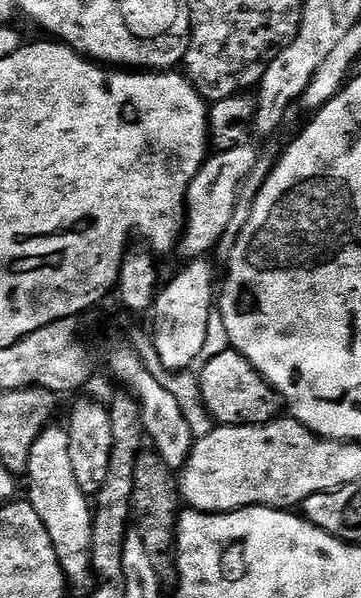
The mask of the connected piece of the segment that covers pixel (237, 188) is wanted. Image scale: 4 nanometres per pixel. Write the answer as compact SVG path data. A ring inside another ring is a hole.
M246 142L226 152L213 152L199 170L199 174L195 174L185 195L185 230L179 241L179 252L182 252L185 258L208 257L208 252L213 247L216 249L223 234L227 234L227 226L231 226L231 218L241 200L245 179L259 164L257 152L251 145L252 143Z

